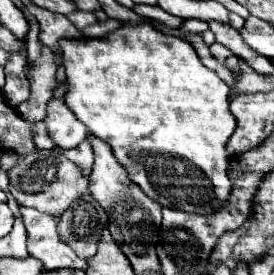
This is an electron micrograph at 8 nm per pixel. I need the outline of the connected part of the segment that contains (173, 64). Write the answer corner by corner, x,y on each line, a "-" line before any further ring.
123,24
119,30
115,32
109,32
101,38
83,38
83,40
61,40
59,42
61,50
63,50
63,64
65,64
65,72
67,72
67,92
63,96
65,104
69,106
69,110
89,128
89,132
101,140
105,140
111,148
113,148
113,154
119,158
119,162
127,168
131,180
141,186
141,190
157,200
161,206
165,208
173,208
173,206
181,206
187,198
175,198
173,196
173,190
187,190
187,196
197,196
197,198
189,198
189,202
185,202
185,210
187,212
195,212
195,214
211,214
213,210
217,210
215,206
215,194
219,194
219,202
227,202
229,194
231,194
231,180
227,178
227,162
229,162
229,156
227,156
227,150
225,150
225,144
227,140
231,138
233,130
235,130
235,118
233,114
229,112
229,86
225,82
221,82
221,78
205,68
195,52
195,48
177,38
177,36
167,36
167,34
161,34
159,30
155,30
151,24

